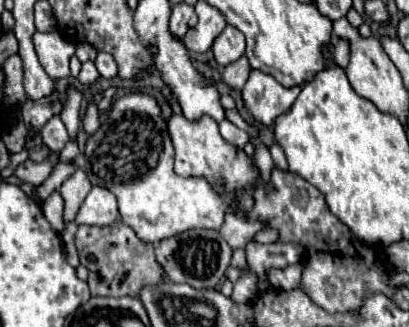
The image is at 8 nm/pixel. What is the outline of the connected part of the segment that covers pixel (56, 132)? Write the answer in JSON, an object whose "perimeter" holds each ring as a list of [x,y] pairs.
{"perimeter":[[[52,116],[44,124],[44,128],[42,128],[42,140],[44,140],[44,144],[50,150],[54,150],[54,152],[62,150],[62,146],[68,142],[68,132],[66,132],[66,126],[62,124],[60,116]]]}

